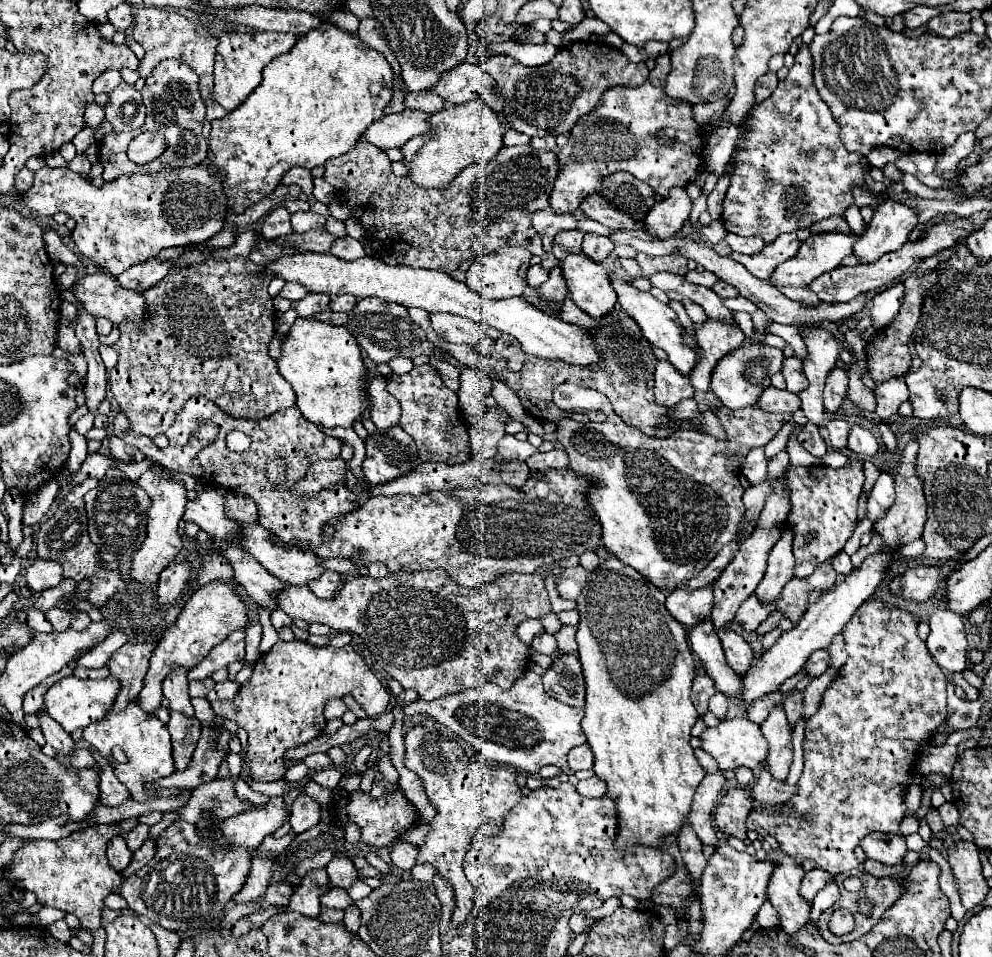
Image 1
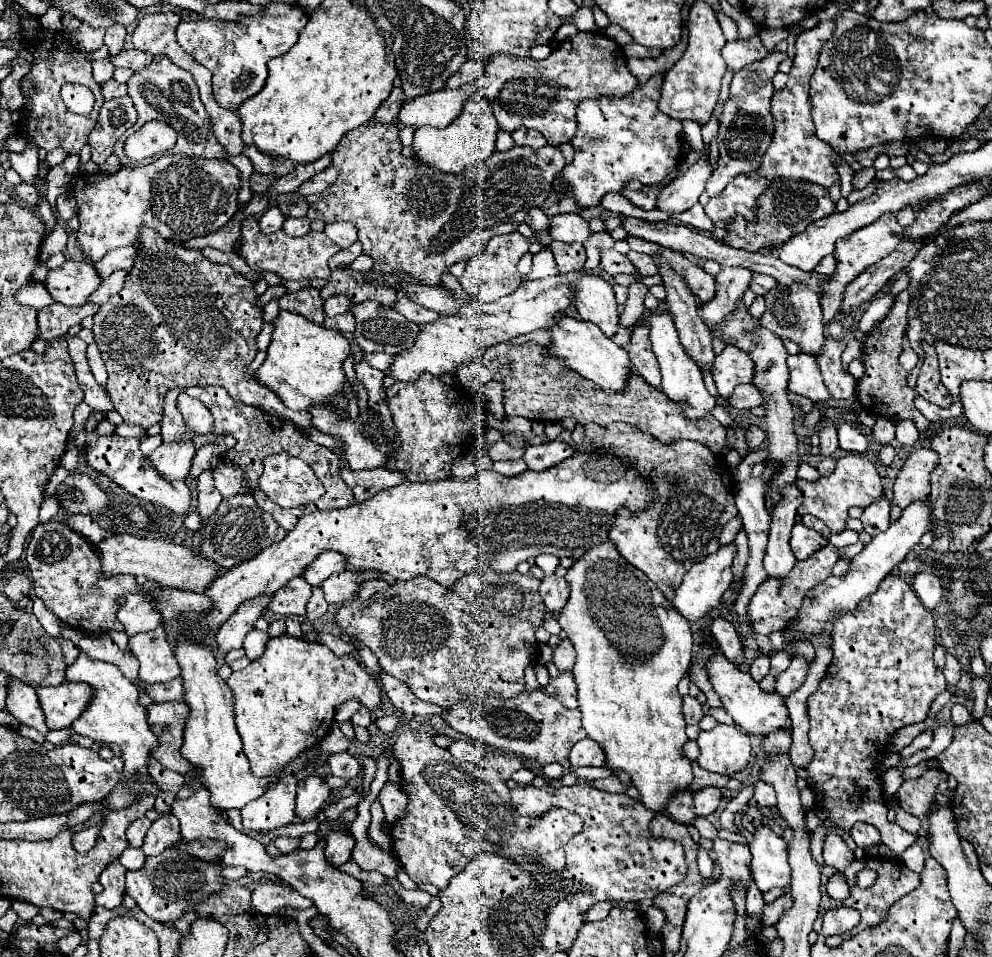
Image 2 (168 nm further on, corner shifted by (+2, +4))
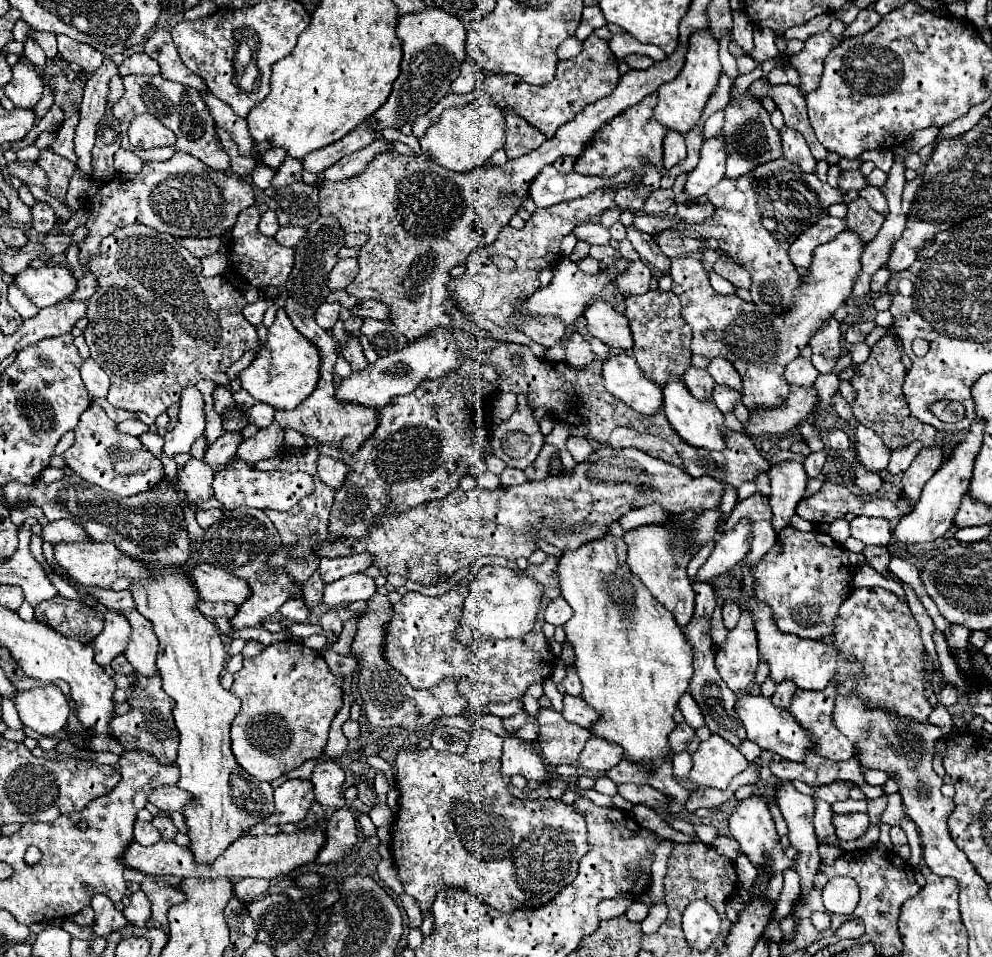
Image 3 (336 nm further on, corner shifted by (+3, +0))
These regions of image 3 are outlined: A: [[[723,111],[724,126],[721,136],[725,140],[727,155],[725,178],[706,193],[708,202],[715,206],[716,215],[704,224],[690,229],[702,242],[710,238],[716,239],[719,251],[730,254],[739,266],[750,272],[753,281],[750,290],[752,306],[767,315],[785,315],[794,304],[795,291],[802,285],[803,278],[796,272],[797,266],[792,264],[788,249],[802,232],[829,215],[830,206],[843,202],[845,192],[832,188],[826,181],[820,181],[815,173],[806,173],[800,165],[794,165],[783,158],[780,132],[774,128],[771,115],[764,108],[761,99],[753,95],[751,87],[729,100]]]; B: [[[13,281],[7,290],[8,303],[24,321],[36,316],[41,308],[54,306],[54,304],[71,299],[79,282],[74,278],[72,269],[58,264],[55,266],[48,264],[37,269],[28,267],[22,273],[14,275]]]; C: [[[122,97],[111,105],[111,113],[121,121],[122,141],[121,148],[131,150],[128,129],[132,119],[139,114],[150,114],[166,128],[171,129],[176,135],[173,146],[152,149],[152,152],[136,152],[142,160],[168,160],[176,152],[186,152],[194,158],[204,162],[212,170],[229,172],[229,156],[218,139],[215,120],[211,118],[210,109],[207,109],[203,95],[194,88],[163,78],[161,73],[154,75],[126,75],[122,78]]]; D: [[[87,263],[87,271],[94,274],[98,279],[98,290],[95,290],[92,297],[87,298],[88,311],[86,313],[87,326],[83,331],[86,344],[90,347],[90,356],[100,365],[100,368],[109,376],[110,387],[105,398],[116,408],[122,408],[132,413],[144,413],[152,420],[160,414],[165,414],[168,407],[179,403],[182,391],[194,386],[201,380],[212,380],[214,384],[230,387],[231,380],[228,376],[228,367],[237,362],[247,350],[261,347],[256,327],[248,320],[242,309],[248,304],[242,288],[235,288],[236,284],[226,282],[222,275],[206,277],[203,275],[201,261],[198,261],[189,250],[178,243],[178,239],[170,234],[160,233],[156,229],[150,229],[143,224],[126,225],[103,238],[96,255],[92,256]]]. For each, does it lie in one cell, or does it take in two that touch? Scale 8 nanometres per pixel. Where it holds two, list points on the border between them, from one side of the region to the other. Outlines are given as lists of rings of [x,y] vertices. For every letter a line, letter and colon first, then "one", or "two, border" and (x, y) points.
A: two, border (782, 157), (766, 161), (734, 179), (725, 177)
B: two, border (14, 281), (23, 293), (39, 308)
C: one
D: one

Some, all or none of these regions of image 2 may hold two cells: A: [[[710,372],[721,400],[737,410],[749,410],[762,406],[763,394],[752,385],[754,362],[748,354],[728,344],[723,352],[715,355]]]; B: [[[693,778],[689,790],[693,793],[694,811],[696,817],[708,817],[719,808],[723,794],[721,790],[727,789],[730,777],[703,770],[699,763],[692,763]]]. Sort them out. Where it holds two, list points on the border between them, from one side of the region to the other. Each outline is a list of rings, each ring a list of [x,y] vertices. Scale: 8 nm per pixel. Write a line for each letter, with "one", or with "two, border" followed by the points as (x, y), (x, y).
A: two, border (751, 383), (739, 384), (723, 400)
B: two, border (720, 790), (714, 786), (708, 786), (693, 793)

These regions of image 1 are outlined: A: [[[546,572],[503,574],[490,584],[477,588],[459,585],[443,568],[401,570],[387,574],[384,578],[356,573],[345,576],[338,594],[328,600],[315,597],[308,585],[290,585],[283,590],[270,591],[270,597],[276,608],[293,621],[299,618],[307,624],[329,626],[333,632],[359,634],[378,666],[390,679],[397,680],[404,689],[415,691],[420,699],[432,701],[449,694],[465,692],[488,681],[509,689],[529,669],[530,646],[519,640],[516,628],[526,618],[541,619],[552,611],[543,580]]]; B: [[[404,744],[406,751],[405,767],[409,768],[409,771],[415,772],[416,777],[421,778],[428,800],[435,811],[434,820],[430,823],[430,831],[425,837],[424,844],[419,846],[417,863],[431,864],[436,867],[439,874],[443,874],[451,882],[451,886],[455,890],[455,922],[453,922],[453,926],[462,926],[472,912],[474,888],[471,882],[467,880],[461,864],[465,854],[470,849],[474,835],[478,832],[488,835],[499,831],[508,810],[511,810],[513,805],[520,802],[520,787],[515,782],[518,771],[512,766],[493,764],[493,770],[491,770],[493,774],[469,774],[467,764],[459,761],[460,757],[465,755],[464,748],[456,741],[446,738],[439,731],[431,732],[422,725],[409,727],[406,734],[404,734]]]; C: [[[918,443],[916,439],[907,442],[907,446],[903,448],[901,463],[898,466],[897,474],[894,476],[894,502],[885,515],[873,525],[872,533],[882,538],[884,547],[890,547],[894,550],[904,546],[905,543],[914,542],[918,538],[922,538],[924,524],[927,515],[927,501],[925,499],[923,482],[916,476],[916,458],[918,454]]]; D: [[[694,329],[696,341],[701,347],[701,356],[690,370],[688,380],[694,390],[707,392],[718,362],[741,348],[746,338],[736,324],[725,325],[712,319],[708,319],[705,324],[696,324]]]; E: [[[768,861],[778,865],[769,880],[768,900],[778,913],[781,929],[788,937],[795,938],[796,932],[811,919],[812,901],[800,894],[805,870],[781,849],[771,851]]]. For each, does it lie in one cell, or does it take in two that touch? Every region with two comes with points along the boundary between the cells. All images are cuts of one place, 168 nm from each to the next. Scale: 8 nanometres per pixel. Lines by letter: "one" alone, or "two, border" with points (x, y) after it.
A: one
B: one
C: one
D: one
E: one

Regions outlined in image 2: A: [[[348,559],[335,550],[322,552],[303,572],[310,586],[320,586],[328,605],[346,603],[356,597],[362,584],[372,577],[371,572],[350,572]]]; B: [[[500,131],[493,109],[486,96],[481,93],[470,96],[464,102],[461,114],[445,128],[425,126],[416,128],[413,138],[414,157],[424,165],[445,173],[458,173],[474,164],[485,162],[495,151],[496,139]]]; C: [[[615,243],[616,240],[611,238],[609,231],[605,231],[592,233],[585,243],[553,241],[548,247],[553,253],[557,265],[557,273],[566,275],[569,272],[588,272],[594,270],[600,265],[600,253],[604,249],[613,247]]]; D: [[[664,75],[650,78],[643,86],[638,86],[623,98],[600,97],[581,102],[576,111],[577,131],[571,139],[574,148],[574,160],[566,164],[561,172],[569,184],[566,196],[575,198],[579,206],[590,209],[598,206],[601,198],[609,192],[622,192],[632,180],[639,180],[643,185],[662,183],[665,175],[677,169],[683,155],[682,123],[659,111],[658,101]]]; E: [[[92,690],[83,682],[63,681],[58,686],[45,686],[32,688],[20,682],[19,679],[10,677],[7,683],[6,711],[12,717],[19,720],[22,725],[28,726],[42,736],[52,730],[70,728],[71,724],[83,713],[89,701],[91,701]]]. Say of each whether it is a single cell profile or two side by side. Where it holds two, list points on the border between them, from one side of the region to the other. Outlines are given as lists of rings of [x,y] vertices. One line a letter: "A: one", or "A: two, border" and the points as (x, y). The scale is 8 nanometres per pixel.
A: two, border (346, 569), (332, 573), (320, 585)
B: one
C: two, border (583, 243), (585, 253), (584, 271)
D: one
E: two, border (36, 689), (35, 693), (38, 697), (44, 723), (50, 730)

